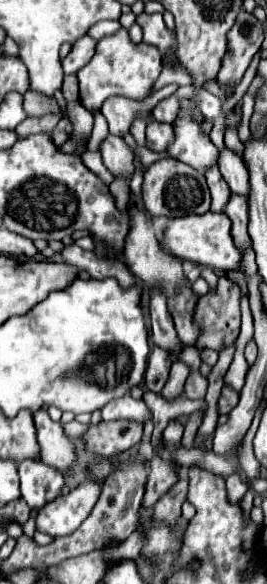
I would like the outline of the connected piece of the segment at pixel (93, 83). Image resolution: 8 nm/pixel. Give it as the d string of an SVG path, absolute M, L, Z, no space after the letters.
M122 27L114 35L102 37L96 45L96 53L90 59L90 63L78 71L80 101L88 111L92 111L100 109L102 103L112 95L146 99L152 93L154 81L158 79L160 71L162 71L162 61L158 49L146 43L134 43L128 37L128 29Z

